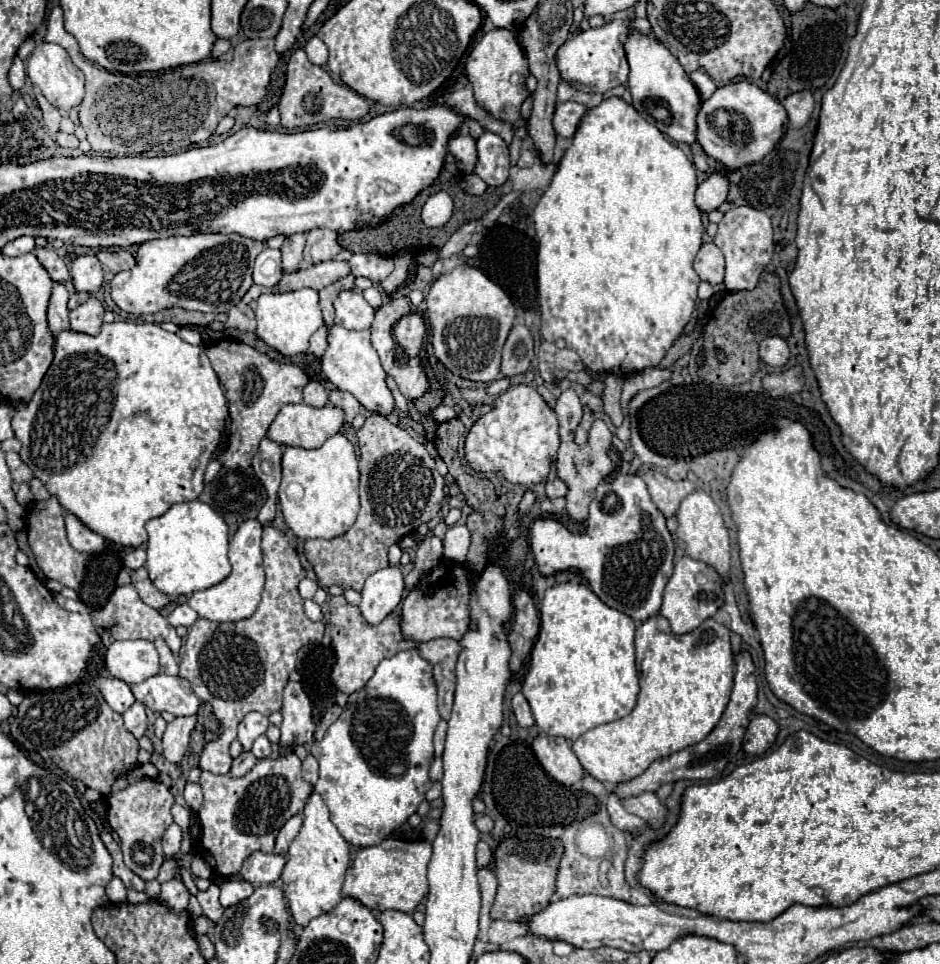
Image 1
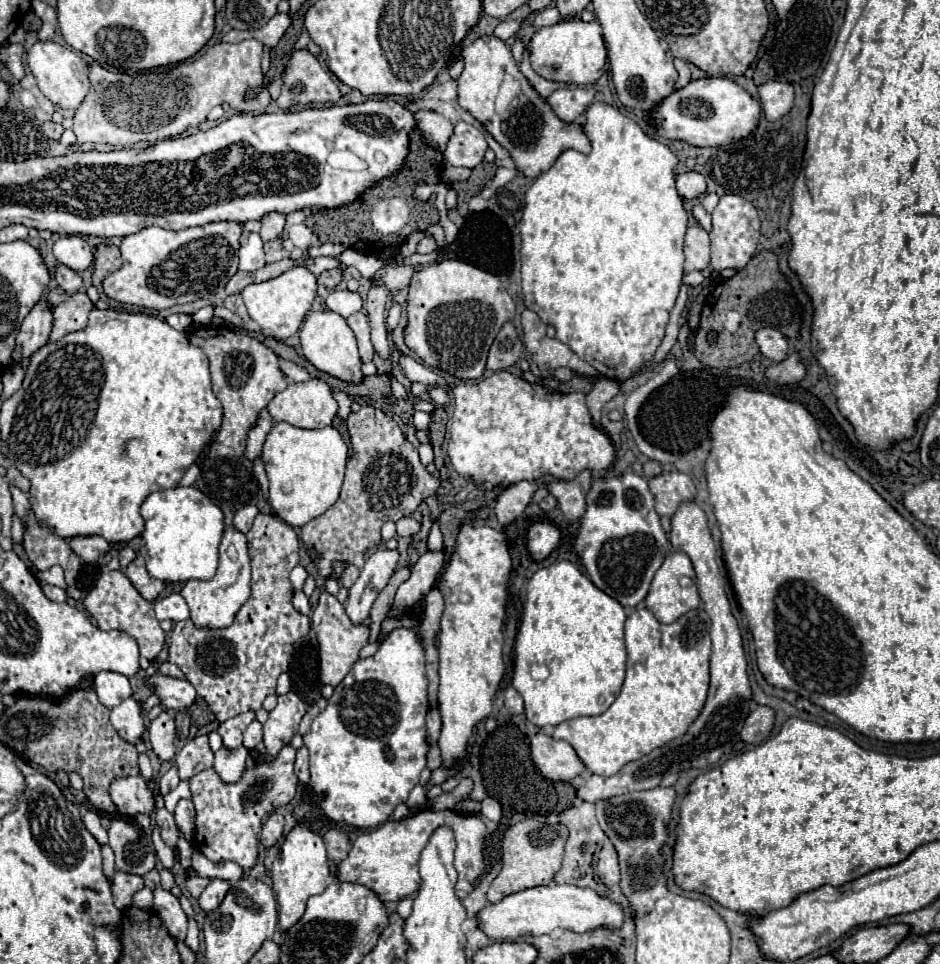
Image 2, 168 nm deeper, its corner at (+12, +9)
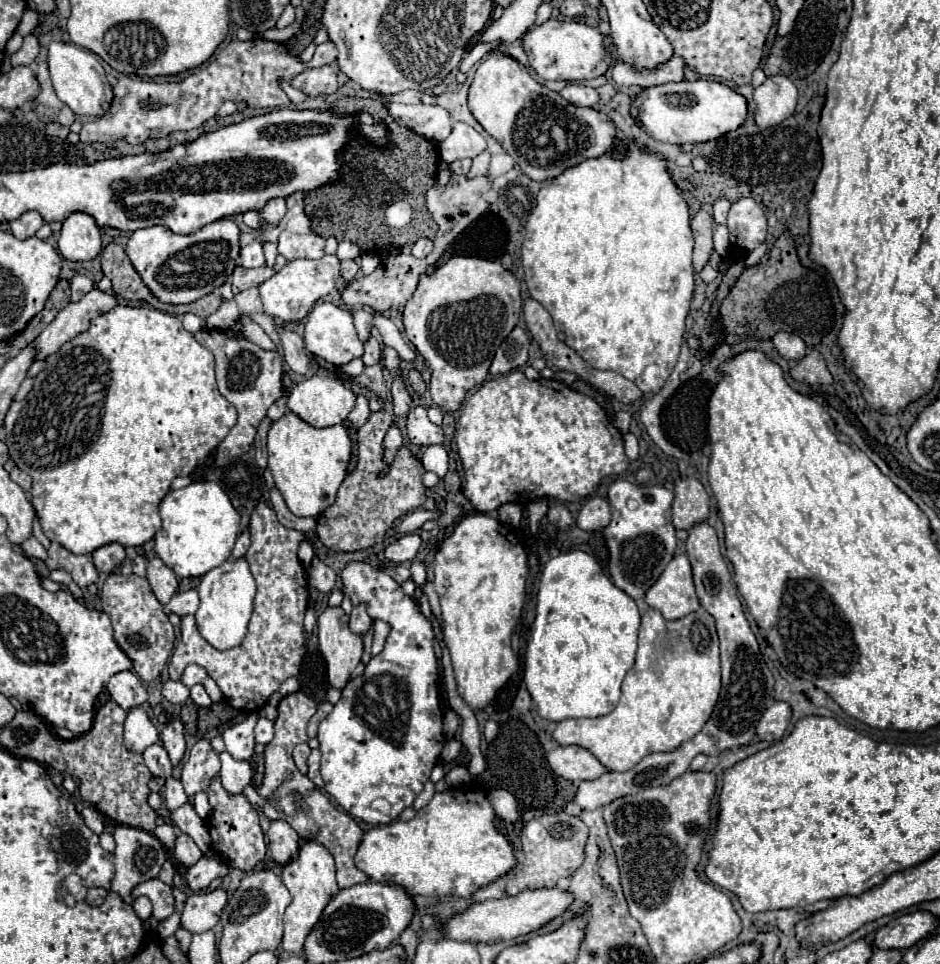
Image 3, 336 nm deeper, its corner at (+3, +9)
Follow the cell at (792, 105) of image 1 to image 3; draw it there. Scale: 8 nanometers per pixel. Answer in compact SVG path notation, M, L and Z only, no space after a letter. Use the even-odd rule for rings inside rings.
M775 75L767 77L767 81L755 89L755 105L757 105L757 125L771 127L779 125L787 117L793 115L797 105L797 87L791 79Z

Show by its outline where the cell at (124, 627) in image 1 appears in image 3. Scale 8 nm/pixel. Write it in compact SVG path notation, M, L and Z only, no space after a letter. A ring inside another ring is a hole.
M111 573L103 583L101 603L103 611L109 615L113 623L115 641L131 657L137 675L147 683L159 679L175 647L175 629L169 623L169 617L163 613L163 605L155 599L147 579L137 577L135 573L131 575Z

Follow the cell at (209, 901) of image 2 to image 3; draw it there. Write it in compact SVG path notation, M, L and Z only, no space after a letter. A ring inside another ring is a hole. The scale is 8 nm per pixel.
M215 889L209 893L193 893L187 897L181 927L189 929L191 933L203 933L217 925L219 913L227 903L227 893L223 889Z

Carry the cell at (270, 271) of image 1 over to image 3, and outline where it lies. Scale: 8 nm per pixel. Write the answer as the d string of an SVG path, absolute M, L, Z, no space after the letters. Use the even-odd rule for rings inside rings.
M255 239L251 245L247 245L247 247L241 249L239 265L241 265L241 267L261 267L261 265L265 265L263 243L261 243L259 239Z

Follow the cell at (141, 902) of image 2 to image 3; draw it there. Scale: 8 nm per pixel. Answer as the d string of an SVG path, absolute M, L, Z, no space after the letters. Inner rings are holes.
M137 897L133 903L133 911L137 913L139 919L149 919L151 917L151 901L147 897Z

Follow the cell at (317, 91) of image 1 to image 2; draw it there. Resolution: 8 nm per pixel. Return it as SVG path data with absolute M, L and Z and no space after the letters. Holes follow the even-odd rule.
M294 51L284 75L282 93L276 99L278 107L288 111L292 105L308 103L336 103L340 89L320 61L308 51Z

